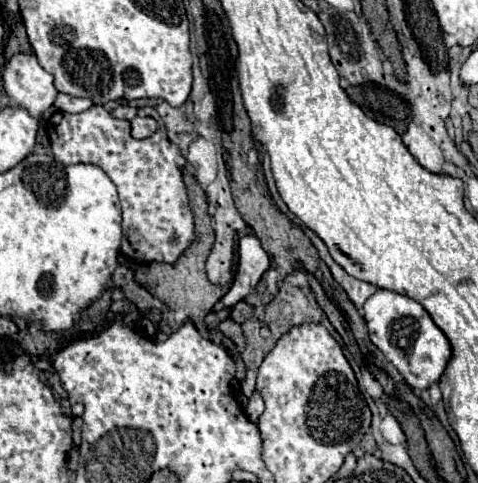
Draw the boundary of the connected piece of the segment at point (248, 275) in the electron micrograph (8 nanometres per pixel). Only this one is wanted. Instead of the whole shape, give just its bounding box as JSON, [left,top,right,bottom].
[213,235,271,311]

